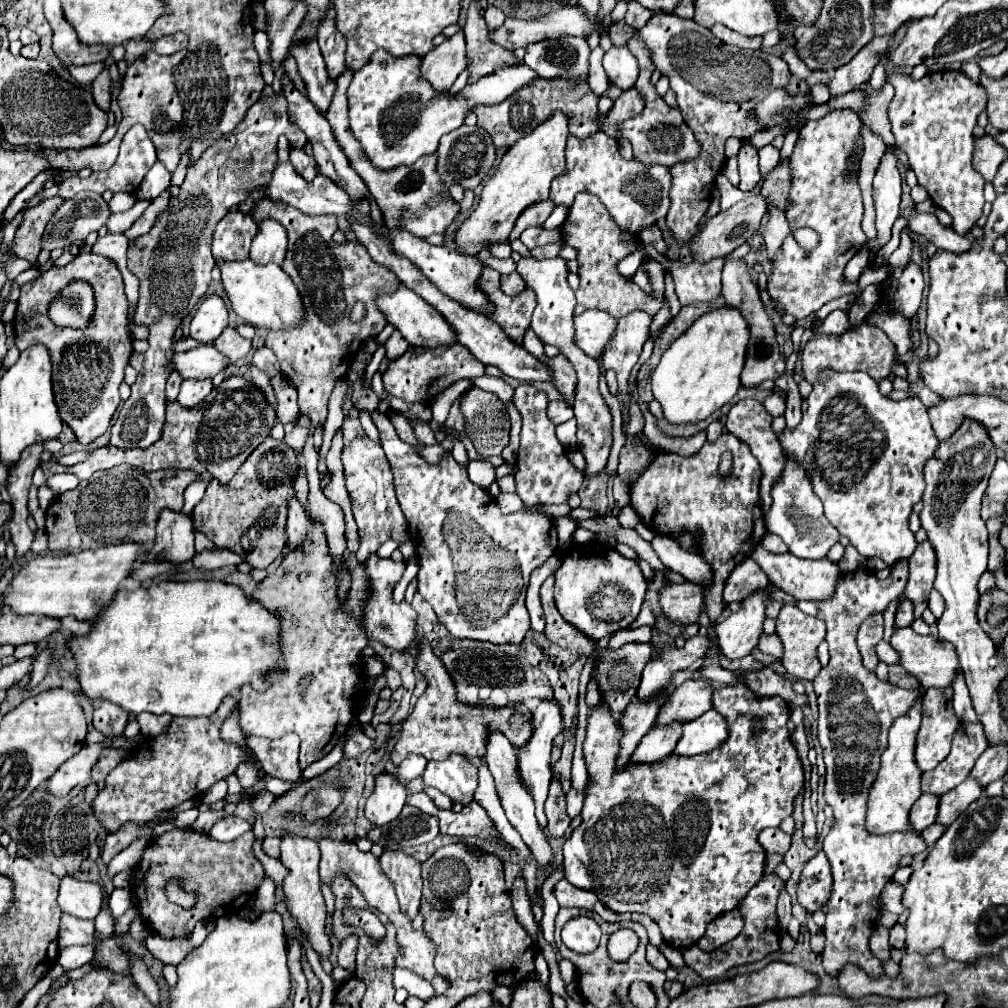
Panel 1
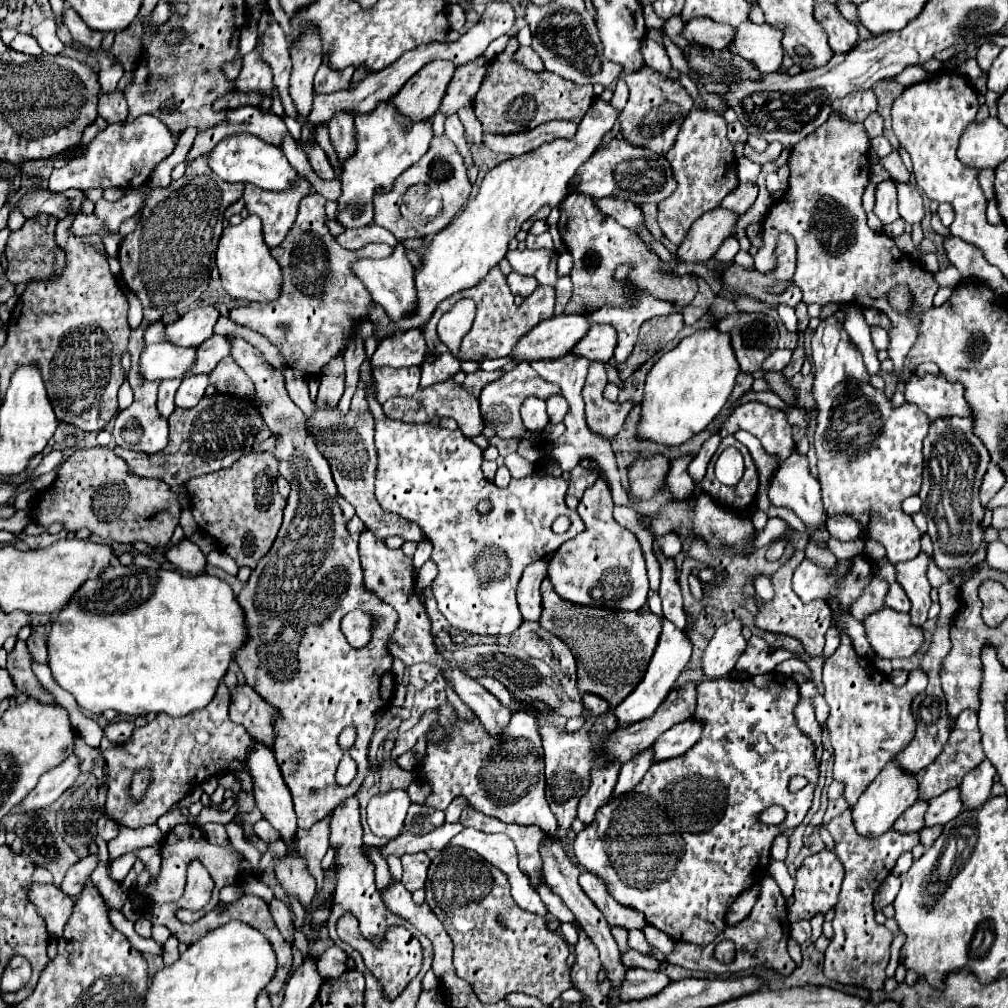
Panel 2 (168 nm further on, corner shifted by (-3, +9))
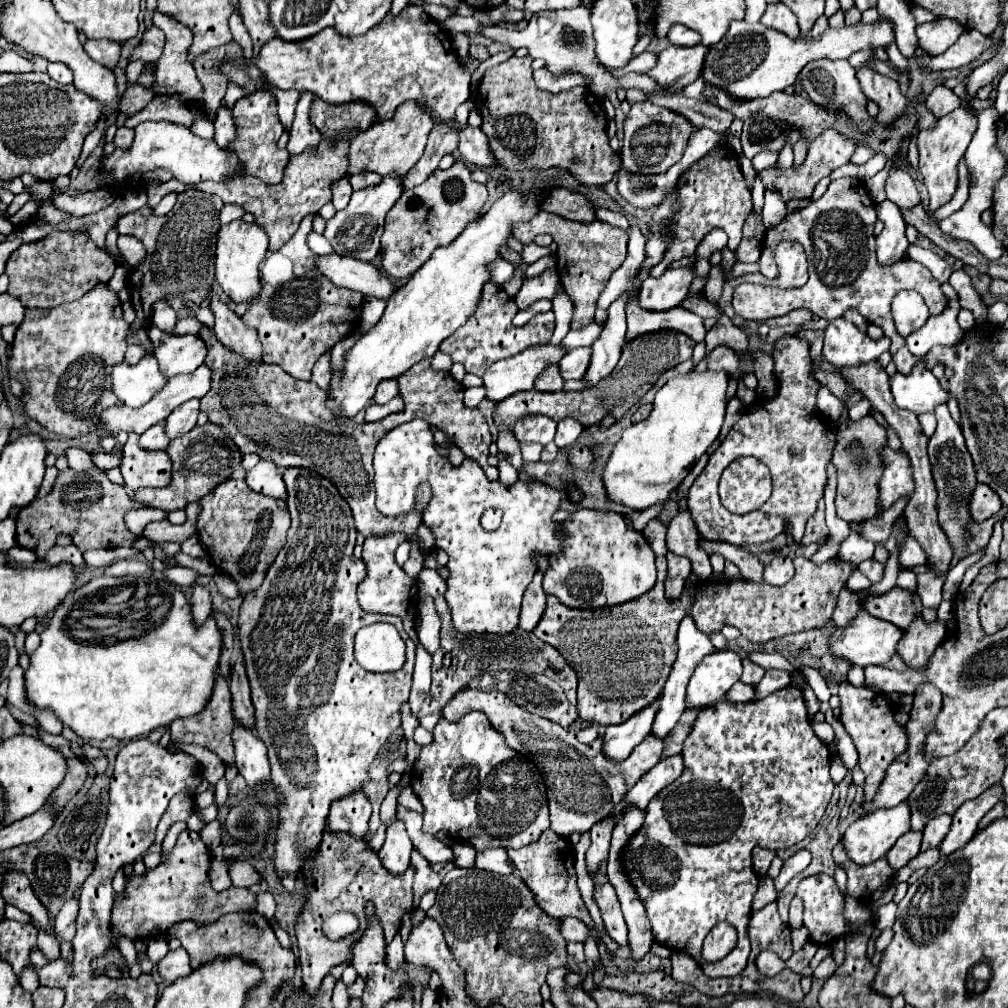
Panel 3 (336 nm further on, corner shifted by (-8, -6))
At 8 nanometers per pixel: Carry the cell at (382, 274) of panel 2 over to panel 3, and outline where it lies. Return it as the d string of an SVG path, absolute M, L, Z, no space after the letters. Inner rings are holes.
M330 252L324 256L316 256L314 264L320 274L324 274L336 286L350 288L364 296L376 296L382 300L388 300L394 294L394 286L388 276L384 276L384 272L380 272L370 262L356 260L348 254Z

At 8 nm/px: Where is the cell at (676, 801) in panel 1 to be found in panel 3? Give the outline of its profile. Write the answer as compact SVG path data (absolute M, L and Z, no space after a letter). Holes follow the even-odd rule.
M788 684L782 690L776 690L774 694L766 696L764 700L758 702L744 702L744 704L734 704L734 702L720 702L714 704L712 708L704 708L704 712L698 714L698 720L692 728L692 732L688 734L688 738L684 740L684 748L682 748L682 756L684 756L684 772L678 780L674 780L668 788L664 788L664 792L660 792L660 796L656 796L656 800L652 800L652 804L648 804L646 808L646 818L644 818L644 826L636 832L636 838L630 840L626 852L624 852L624 864L628 868L628 876L632 880L632 884L636 884L636 890L640 894L640 898L644 900L648 918L652 922L652 932L656 936L656 940L672 950L678 952L688 952L694 960L700 962L702 970L706 976L710 978L720 978L720 976L738 976L748 962L748 954L750 954L750 942L748 942L748 920L750 920L750 912L752 912L752 896L758 888L758 876L752 870L752 850L759 846L761 848L790 848L798 842L802 842L806 836L810 836L814 832L814 828L818 826L820 818L826 812L826 806L832 798L832 790L834 790L834 782L830 778L830 760L832 754L828 750L828 746L814 734L810 722L808 722L808 714L806 714L806 704L802 698L800 688L796 688L794 684ZM718 922L730 922L736 930L738 930L738 946L720 962L706 962L702 960L702 942L708 934L708 930L712 930L714 924Z

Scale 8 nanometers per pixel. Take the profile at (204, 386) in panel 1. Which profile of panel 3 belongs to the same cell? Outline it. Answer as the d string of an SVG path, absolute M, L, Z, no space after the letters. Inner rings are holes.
M188 400L186 404L176 406L176 410L166 418L166 426L164 426L166 436L174 440L188 434L196 426L200 414L198 408L200 408L200 400Z

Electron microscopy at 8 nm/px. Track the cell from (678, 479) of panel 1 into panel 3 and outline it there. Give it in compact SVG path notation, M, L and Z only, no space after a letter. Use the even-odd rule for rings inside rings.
M756 458L734 460L720 478L720 500L734 514L758 510L770 496L770 472Z

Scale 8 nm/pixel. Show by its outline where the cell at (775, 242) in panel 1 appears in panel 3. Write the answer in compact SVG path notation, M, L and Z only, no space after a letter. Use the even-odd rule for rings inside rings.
M803 140L798 141L794 148L793 148L793 153L794 153L794 162L793 166L794 168L798 168L804 162L806 159L808 152L808 143L806 143Z

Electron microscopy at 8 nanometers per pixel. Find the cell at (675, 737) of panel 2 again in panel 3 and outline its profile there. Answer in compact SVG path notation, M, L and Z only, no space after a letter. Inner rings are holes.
M680 754L660 760L646 776L642 776L642 780L624 796L624 800L620 804L616 804L616 808L612 812L614 824L630 808L638 808L638 810L644 812L646 806L648 806L648 802L660 790L664 790L666 786L670 786L682 774L682 770L684 770L684 764L682 764L682 756Z

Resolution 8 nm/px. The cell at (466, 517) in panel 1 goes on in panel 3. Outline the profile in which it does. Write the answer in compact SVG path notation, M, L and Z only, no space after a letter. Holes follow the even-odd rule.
M412 420L390 430L376 446L374 488L376 488L378 510L386 516L398 516L398 514L410 512L414 508L414 494L420 482L430 482L434 490L434 498L422 514L422 524L432 528L436 536L436 548L446 550L446 554L450 556L450 562L448 562L450 578L446 580L448 582L446 602L452 608L452 620L456 630L490 632L500 636L512 632L518 626L520 600L522 600L524 588L528 586L528 582L532 580L536 572L536 562L532 560L532 552L538 550L542 556L548 556L548 552L556 552L556 548L560 548L560 544L556 544L558 524L552 520L552 514L558 510L558 504L560 504L560 492L554 488L548 488L546 484L534 484L534 482L522 482L522 480L516 480L510 486L502 484L500 480L490 482L484 476L482 468L472 460L464 460L462 466L454 468L448 458L442 458L436 452L430 424L426 420ZM490 506L500 508L504 512L504 520L498 530L486 532L480 526L480 516Z

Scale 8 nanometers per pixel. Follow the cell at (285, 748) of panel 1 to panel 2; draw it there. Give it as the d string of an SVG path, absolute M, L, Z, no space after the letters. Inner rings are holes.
M239 683L231 691L229 719L233 723L243 725L257 743L263 743L269 749L273 749L275 737L277 737L275 735L277 709L273 709L269 703L265 703L249 685Z

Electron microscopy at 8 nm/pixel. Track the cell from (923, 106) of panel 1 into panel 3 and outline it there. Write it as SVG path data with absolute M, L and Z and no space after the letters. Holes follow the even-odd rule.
M956 108L944 118L938 118L934 128L918 134L918 150L920 150L918 170L930 194L930 210L938 210L954 196L958 186L958 160L964 156L972 140L972 132L976 132L976 118L968 110Z

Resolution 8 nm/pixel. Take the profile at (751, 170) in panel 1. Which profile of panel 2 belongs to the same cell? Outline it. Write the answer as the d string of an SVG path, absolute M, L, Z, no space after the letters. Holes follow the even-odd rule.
M741 183L733 193L729 193L723 201L721 201L721 207L727 207L731 211L737 211L739 215L743 215L757 199L757 193L759 193L759 187L757 183Z

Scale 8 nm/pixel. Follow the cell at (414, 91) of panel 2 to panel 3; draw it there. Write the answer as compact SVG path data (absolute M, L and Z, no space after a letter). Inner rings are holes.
M402 104L400 112L396 112L396 120L378 122L368 132L360 132L350 142L346 174L376 172L380 176L396 176L396 178L406 176L406 172L420 160L432 126L434 122L430 118L430 112L420 112L416 104Z

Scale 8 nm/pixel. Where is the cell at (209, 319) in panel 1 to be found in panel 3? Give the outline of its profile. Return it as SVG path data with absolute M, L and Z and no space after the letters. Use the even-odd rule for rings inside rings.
M150 324L146 332L154 346L158 368L166 378L176 374L190 374L206 358L206 344L198 336L168 336L154 324Z

